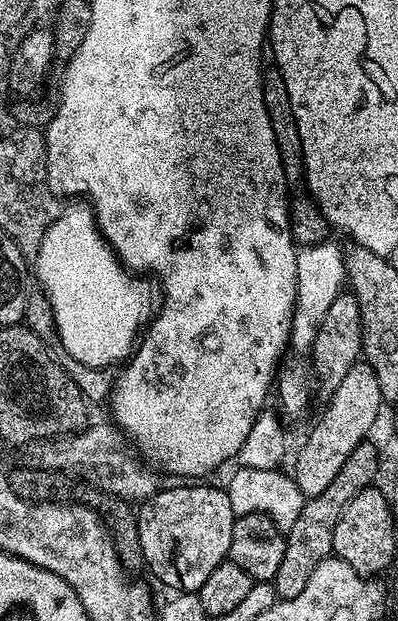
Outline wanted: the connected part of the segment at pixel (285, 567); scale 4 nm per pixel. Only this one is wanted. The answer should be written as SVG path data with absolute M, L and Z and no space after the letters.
M363 442L348 454L348 462L340 466L340 474L332 478L331 484L319 496L311 496L305 501L299 518L292 525L292 530L285 533L286 549L284 562L280 562L280 570L276 570L273 578L275 593L283 600L296 598L304 586L308 586L308 578L312 578L312 570L320 566L326 557L334 551L334 531L336 522L340 522L340 514L344 514L344 506L360 490L371 487L375 483L374 475L378 472L378 452L370 445Z

